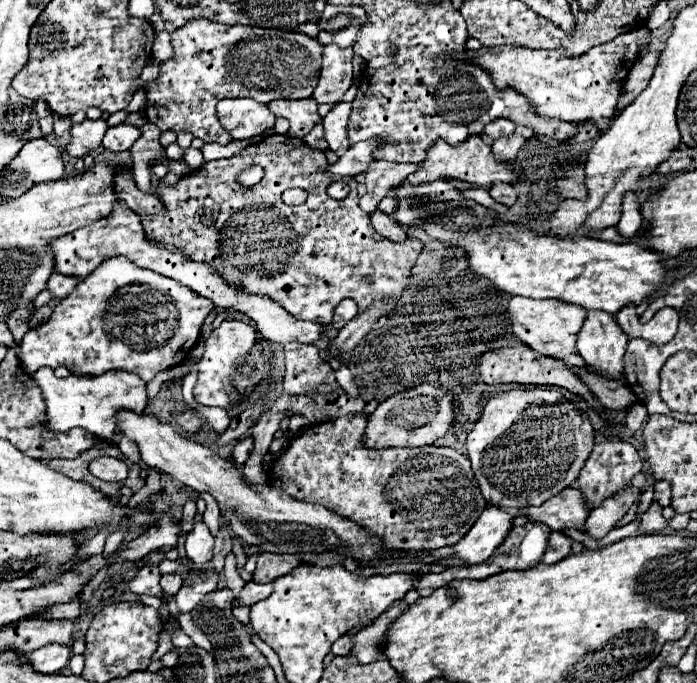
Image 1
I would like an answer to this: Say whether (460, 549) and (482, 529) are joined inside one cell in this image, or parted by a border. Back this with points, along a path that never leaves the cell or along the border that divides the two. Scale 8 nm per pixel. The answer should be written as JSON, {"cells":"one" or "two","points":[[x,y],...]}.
{"cells":"one","points":[[469,538]]}

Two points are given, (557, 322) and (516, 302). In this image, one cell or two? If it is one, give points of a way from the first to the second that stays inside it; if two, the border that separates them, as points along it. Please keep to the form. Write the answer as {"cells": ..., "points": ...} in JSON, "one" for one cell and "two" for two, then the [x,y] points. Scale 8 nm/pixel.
{"cells":"one","points":[[530,321]]}

